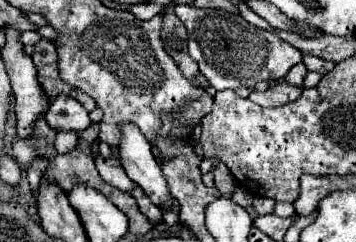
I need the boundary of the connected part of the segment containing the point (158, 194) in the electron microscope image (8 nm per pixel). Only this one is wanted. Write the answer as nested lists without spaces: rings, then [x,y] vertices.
[[[121,124],[121,142],[119,142],[119,160],[127,176],[145,190],[145,194],[155,202],[155,206],[169,208],[173,200],[167,192],[167,180],[161,174],[161,168],[151,152],[151,144],[143,132],[131,124]]]

